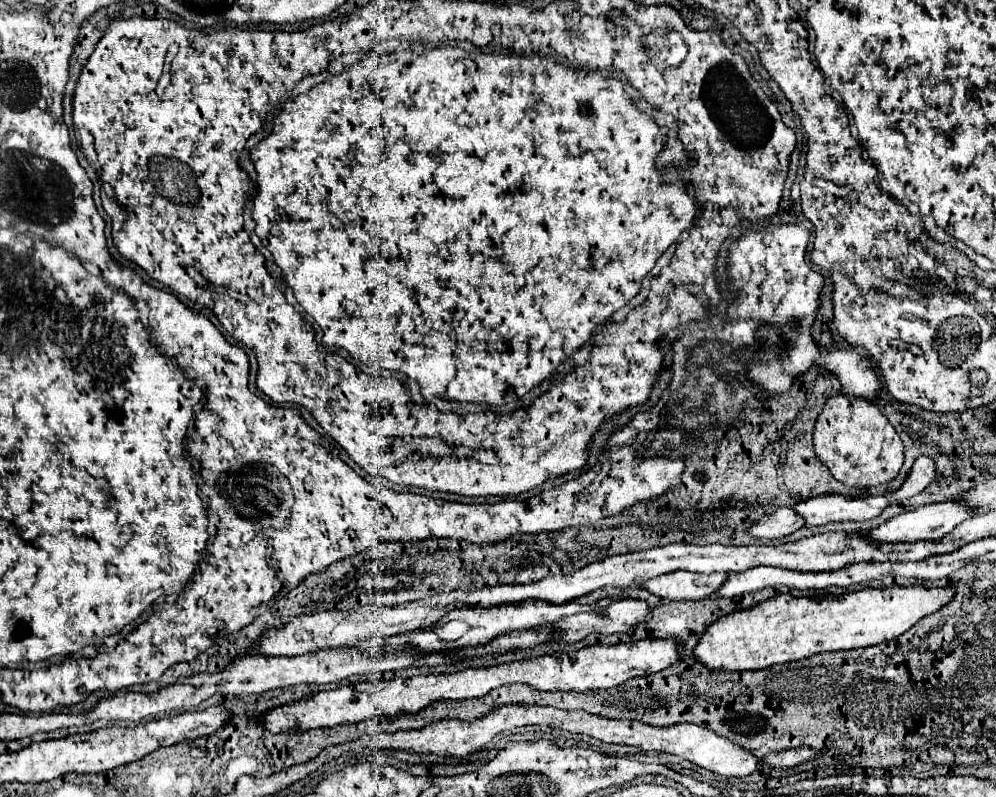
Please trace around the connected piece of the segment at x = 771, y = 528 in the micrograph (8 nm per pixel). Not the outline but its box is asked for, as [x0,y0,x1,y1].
[751,507,803,539]

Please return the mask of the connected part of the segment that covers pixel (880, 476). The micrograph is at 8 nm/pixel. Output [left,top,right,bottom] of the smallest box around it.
[813,395,903,487]

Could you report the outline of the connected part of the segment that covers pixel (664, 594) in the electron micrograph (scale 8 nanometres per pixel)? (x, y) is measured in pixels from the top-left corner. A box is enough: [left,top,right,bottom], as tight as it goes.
[645,571,727,601]

